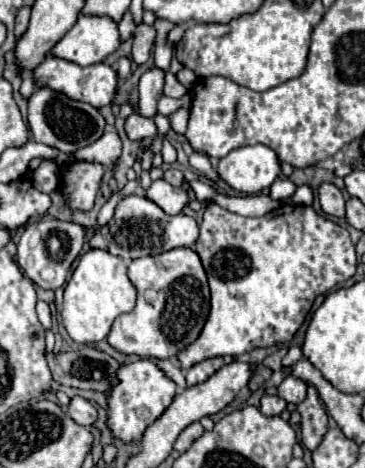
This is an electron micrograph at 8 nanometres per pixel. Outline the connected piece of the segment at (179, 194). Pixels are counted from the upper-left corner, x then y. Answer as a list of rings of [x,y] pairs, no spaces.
[[[164,179],[152,181],[148,189],[144,189],[144,197],[162,207],[168,215],[178,215],[188,205],[188,193],[182,187],[172,187]]]

